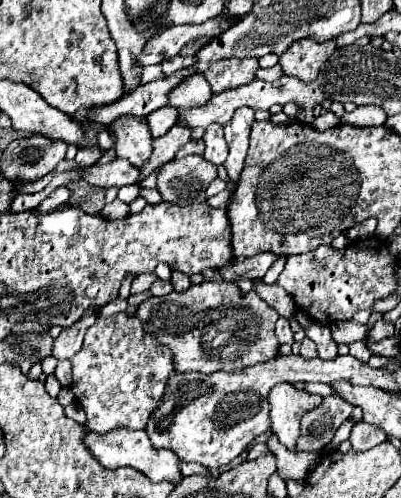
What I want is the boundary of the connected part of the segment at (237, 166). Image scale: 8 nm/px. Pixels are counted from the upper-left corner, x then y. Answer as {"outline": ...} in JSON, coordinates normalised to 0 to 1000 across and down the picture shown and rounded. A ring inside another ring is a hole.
{"outline":[[[621,215],[594,217],[574,247],[559,255],[559,275],[571,289],[571,313],[556,333],[566,337],[576,361],[591,361],[606,341],[626,253],[636,243],[633,229],[633,221]]]}

